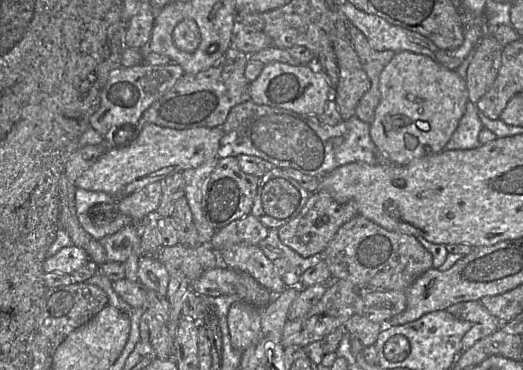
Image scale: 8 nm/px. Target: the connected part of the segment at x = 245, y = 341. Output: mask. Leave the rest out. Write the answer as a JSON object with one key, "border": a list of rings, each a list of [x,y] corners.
{"border":[[[243,301],[234,302],[227,314],[233,348],[244,352],[256,341],[261,330],[261,309]]]}

